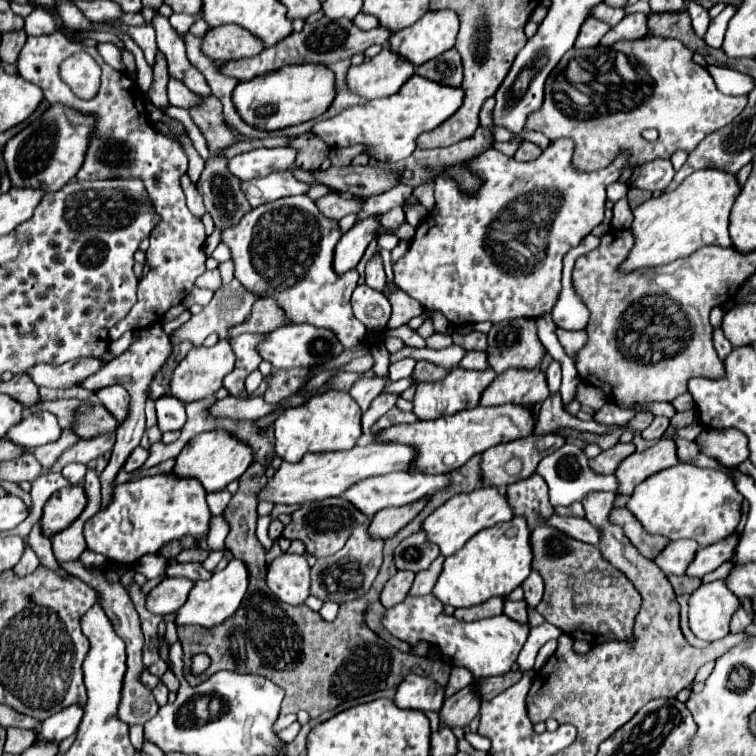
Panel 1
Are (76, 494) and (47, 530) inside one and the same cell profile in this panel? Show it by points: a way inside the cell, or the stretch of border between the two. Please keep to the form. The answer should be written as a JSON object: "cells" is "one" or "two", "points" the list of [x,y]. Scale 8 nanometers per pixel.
{"cells":"one","points":[[47,520]]}

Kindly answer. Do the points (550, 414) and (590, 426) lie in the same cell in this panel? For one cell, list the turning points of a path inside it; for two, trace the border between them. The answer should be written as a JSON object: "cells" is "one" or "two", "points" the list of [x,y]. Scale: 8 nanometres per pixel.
{"cells":"one","points":[[546,422]]}

